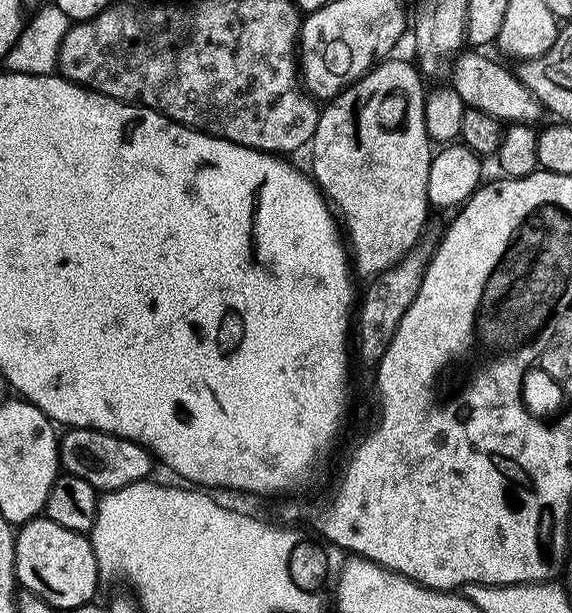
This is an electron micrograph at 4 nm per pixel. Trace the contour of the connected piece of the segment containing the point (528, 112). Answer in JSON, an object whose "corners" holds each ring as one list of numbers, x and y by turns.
{"corners":[[468,48,457,54,450,63,450,78,452,74,450,86,464,101,465,107,486,112,505,124,535,127,536,122,543,123,546,111,538,96,534,96,534,92,530,92,530,88,526,88,513,71,511,74,502,63,495,62,484,54,486,53]]}

